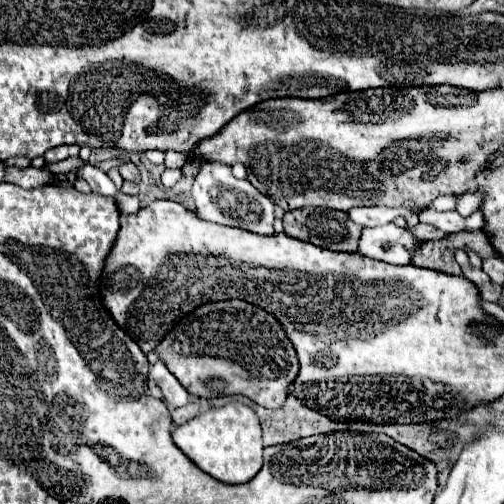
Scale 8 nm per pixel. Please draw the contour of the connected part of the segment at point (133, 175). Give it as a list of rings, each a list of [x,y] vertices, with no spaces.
[[[123,163],[123,165],[119,167],[119,171],[121,171],[121,177],[127,179],[127,181],[133,181],[133,183],[139,183],[139,181],[141,181],[139,169],[137,169],[133,163]]]

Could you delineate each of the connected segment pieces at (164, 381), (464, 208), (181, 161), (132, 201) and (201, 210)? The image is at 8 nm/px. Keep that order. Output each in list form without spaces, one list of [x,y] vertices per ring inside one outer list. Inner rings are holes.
[[[161,361],[150,366],[148,375],[155,379],[157,387],[163,391],[165,401],[169,401],[177,407],[181,407],[189,401],[189,393],[183,389],[183,385],[169,373],[169,369]]]
[[[483,191],[477,193],[465,193],[459,197],[459,205],[457,205],[457,213],[463,217],[469,217],[471,213],[479,211],[483,203]]]
[[[167,151],[165,153],[165,167],[169,169],[181,169],[187,161],[187,155],[183,153],[175,153],[175,151]]]
[[[117,193],[117,207],[121,213],[135,213],[139,209],[139,199],[137,197],[131,197],[131,195],[125,195],[125,193]]]
[[[205,163],[195,177],[191,187],[191,195],[195,201],[195,213],[199,219],[213,221],[227,227],[239,227],[257,235],[275,235],[273,221],[275,221],[275,205],[259,193],[247,179],[235,179],[231,167],[225,163]]]

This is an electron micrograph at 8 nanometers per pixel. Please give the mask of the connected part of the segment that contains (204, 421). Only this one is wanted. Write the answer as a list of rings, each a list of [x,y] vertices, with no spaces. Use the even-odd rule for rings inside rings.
[[[231,401],[223,407],[209,409],[185,425],[173,431],[175,445],[205,473],[223,483],[245,483],[251,481],[263,465],[263,441],[261,425],[255,411],[239,401]]]

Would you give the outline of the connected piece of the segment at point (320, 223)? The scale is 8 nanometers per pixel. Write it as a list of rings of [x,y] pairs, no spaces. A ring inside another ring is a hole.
[[[321,207],[293,209],[283,217],[285,233],[331,251],[357,251],[361,225],[355,225],[347,213]]]

